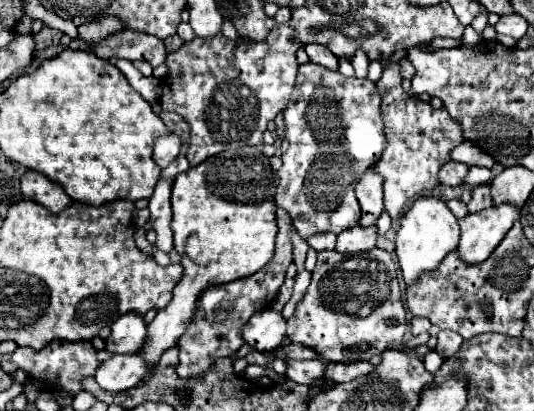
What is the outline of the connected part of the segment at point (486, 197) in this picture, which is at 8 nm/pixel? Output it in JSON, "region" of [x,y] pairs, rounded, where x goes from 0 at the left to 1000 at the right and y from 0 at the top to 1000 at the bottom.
{"region":[[[908,445],[908,450],[897,450],[886,460],[886,484],[878,489],[875,509],[878,509],[878,518],[893,518],[893,513],[904,513],[919,499],[923,499],[919,460],[916,460],[916,445]]]}

